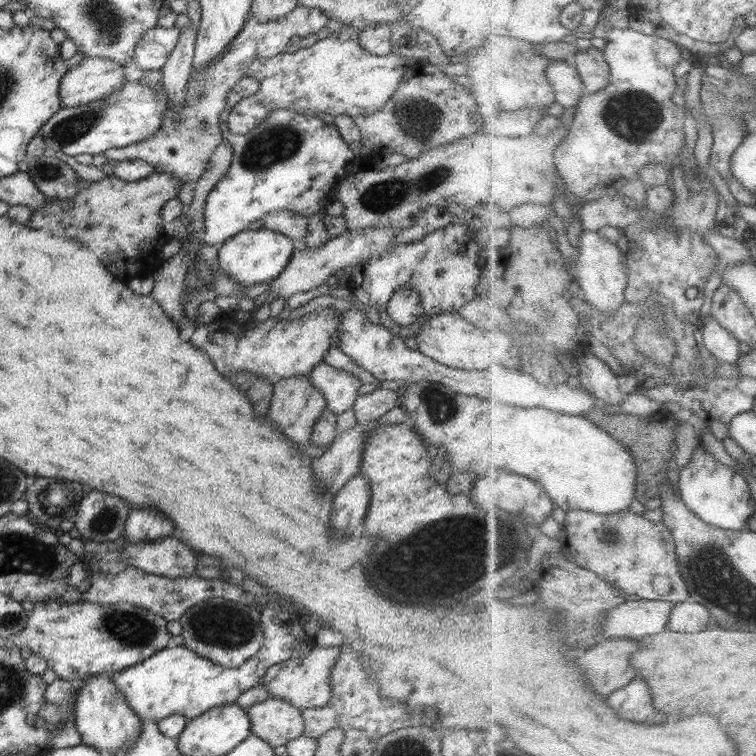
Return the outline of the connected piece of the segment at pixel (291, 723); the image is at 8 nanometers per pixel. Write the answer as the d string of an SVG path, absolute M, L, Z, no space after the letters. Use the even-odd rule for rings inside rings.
M268 697L245 708L251 724L251 733L270 746L284 746L304 735L305 720L302 709L285 700Z

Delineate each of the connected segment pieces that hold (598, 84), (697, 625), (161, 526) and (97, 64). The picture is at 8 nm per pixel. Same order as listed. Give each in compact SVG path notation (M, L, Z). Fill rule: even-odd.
M590 47L580 51L573 59L581 72L589 92L598 92L610 86L613 79L611 62L604 50Z
M690 601L677 603L670 628L679 633L702 632L712 622L712 616L713 612L705 604Z
M132 507L126 519L124 538L132 542L150 542L172 535L175 524L166 514L150 508Z
M86 58L76 68L68 69L60 81L63 107L75 107L98 100L122 86L124 68L109 58Z

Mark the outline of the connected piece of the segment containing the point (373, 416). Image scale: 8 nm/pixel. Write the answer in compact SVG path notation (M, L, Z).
M380 386L370 394L358 395L351 410L356 413L358 423L368 424L384 417L384 414L399 406L399 402L400 392Z

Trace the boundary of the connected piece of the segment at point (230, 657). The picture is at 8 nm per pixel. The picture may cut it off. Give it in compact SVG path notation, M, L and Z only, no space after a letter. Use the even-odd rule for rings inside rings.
M210 597L191 606L178 620L182 625L184 646L196 654L212 654L214 663L226 668L242 666L264 640L264 629L260 624L260 612L254 606L246 606L242 601L231 601L222 597ZM196 628L196 638L194 638Z

